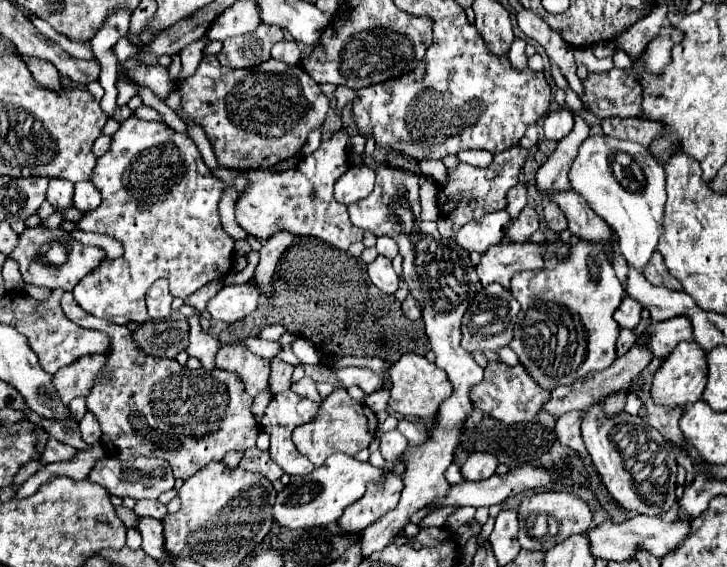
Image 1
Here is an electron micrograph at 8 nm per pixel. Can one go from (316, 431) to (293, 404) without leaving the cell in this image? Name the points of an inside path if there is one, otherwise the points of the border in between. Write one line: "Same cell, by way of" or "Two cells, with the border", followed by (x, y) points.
Two cells, with the border (316, 467), (297, 450), (292, 439), (292, 433), (295, 431), (295, 428), (315, 420), (317, 414), (319, 414), (321, 404)

